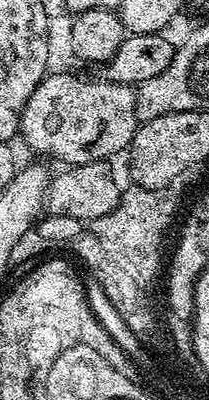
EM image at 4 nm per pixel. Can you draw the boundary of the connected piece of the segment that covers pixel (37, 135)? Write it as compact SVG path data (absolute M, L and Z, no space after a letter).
M51 71L36 86L36 90L32 90L32 98L28 98L22 107L20 140L42 156L55 156L63 160L66 166L109 161L109 156L117 152L125 153L129 149L134 132L138 129L140 121L134 109L135 95L135 89L129 84L114 84L105 78L81 80L70 72Z

